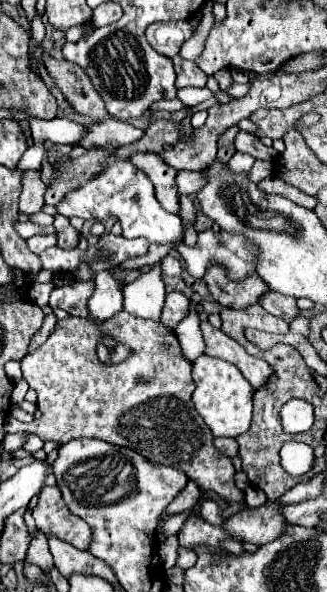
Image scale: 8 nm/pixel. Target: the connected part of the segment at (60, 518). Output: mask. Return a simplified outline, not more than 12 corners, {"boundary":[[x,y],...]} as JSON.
{"boundary":[[57,486],[41,490],[33,518],[45,536],[77,550],[93,540]]}

